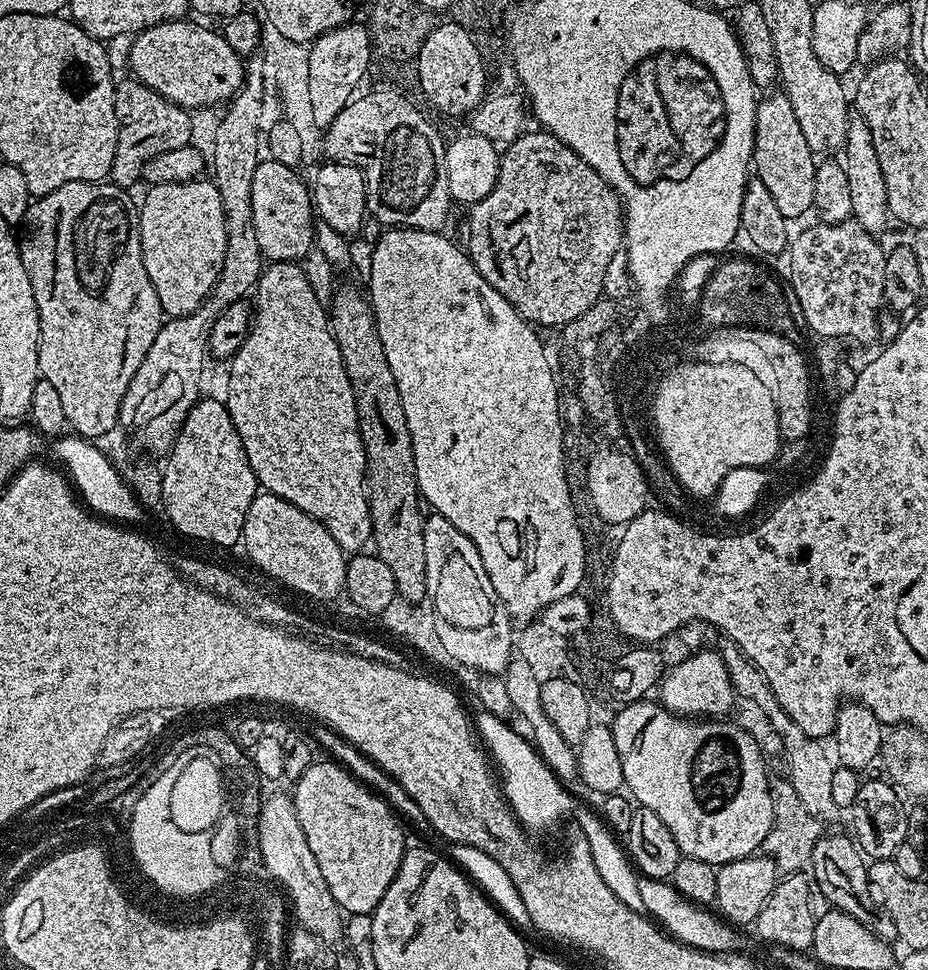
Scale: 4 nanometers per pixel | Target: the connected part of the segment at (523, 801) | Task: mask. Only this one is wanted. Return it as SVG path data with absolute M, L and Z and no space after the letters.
M479 711L479 716L474 720L474 728L491 756L495 767L498 769L502 783L502 791L506 796L513 812L519 818L521 824L529 831L554 829L576 806L573 796L566 790L567 785L559 780L553 771L545 764L545 760L536 752L531 741L516 732L508 722L500 716L489 712Z

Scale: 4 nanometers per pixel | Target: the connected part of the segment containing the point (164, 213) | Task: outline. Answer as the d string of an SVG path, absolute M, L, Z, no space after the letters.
M208 178L187 180L181 184L154 184L147 191L144 201L141 199L138 204L142 262L146 266L146 274L150 274L154 290L158 290L158 302L165 317L189 316L214 290L222 272L228 240L222 197L215 183Z

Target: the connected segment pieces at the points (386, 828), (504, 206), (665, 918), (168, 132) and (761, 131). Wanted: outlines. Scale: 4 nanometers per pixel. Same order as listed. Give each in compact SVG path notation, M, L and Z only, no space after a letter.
M313 762L295 781L296 817L310 850L314 850L314 858L318 858L318 870L322 870L322 878L326 878L326 886L330 886L330 894L334 894L336 903L351 915L371 914L378 902L382 902L382 894L386 894L390 882L396 877L406 851L404 832L400 829L401 821L397 813L372 789L364 787L339 764L327 763Z
M525 130L520 137L503 149L494 190L490 190L490 194L486 194L486 198L482 198L477 204L471 205L469 212L472 213L468 216L466 251L468 257L472 259L473 266L478 270L478 274L482 274L482 278L486 278L486 282L490 282L490 286L494 286L494 290L498 290L498 294L502 294L502 298L506 298L506 302L510 302L510 306L518 310L523 320L543 329L542 327L552 328L555 324L568 324L571 320L578 319L579 316L580 319L587 317L588 313L597 307L596 299L601 299L604 290L603 279L606 275L606 268L610 266L616 252L621 251L624 244L624 206L619 194L596 173L594 166L582 162L582 158L578 158L578 154L574 154L574 150L570 150L570 146L566 146L553 132L535 131Z
M586 814L579 817L578 823L586 834L587 842L590 845L590 854L593 855L594 866L598 869L598 874L602 876L603 882L610 890L614 891L616 897L624 905L643 913L646 911L655 921L658 921L669 933L670 936L679 940L691 948L700 951L715 952L717 954L730 954L737 951L740 944L739 932L733 925L725 922L713 911L694 904L685 899L683 895L676 891L669 883L661 883L650 888L646 892L646 908L644 909L644 896L638 880L639 875L635 867L627 858L625 849L616 842L617 837L609 830L605 821L599 815Z
M120 80L114 94L114 110L118 122L118 142L114 150L114 162L110 173L113 184L129 186L144 174L146 162L166 154L166 150L178 150L178 146L192 144L192 120L189 109L170 102L162 94L150 90L141 80Z
M780 90L772 94L769 100L761 99L756 106L756 145L752 151L754 176L769 190L785 219L794 222L799 216L813 211L818 160L810 150L810 142L806 142L806 137L802 135L794 106L790 106L788 97Z

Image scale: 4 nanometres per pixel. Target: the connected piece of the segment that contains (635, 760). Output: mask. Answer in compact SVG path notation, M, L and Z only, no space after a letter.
M652 698L636 700L633 704L623 705L619 710L621 712L613 718L612 722L610 721L610 729L613 734L614 744L617 746L618 758L621 759L622 774L624 775L623 787L627 789L631 799L639 807L658 814L658 818L662 818L662 822L666 822L666 830L670 830L670 834L674 834L674 842L680 847L681 856L702 858L702 862L710 862L719 866L753 855L763 845L766 834L770 834L772 819L774 818L770 775L768 776L768 768L764 765L764 752L760 749L759 742L746 729L731 724L731 719L685 718L676 715L675 712Z

